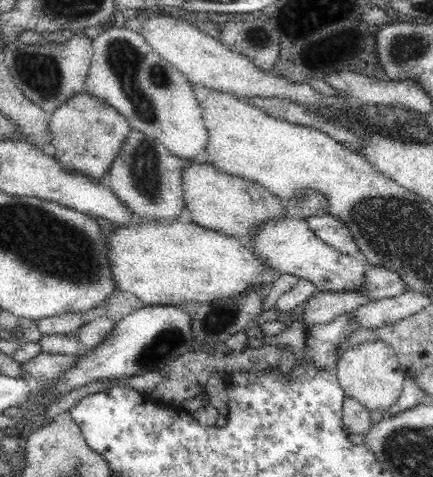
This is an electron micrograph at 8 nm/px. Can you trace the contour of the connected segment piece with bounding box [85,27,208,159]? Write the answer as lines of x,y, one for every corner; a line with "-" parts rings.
106,29
92,45
92,64
85,94
106,100
128,119
132,129
159,140
174,156
195,159
204,155
208,129
202,118
202,107
193,85
177,68
162,60
142,35
129,29

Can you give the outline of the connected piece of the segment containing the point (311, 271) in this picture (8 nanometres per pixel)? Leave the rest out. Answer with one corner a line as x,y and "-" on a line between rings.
284,218
284,220
270,220
268,224
262,225
257,236
246,240
246,243
260,259
270,263
277,272
311,282
318,293
344,294
364,290
366,286
364,278
370,266
362,258
353,258
322,242
314,232
311,232
304,219
294,221
292,218

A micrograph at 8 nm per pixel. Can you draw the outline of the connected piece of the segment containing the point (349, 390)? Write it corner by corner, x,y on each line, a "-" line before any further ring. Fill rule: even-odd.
381,340
358,344
354,348
348,348
342,356
336,360
335,377
343,390
345,398
358,401
368,412
378,412
385,415
386,410
396,404
396,400
402,396
404,380
408,376
399,367
396,353

